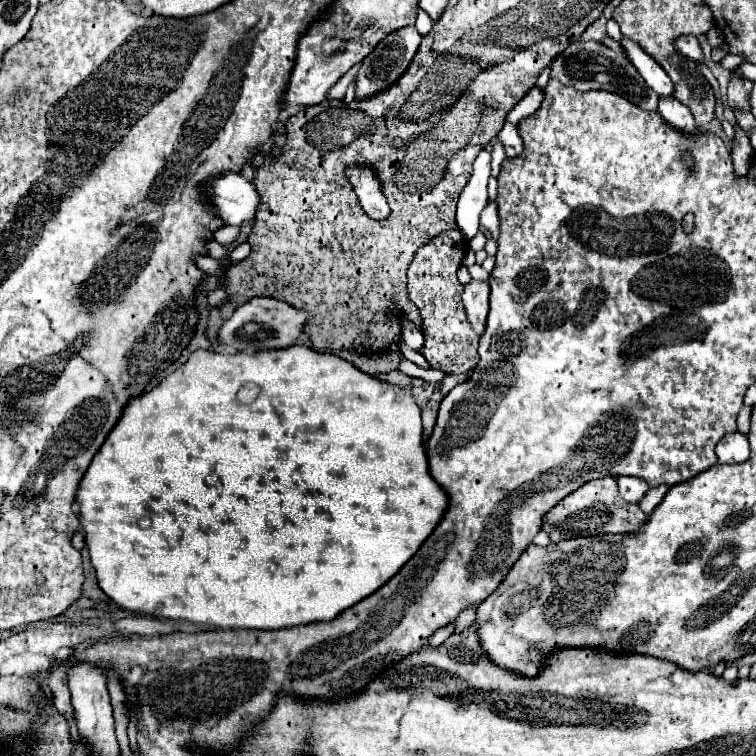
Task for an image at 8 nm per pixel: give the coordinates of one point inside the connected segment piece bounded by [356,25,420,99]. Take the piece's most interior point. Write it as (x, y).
(388, 61)

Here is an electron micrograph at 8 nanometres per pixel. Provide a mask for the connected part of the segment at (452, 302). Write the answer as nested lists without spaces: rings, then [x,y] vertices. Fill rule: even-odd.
[[[458,229],[444,231],[432,237],[424,247],[418,249],[410,267],[408,267],[408,295],[414,305],[420,309],[424,327],[424,349],[422,355],[434,369],[442,369],[446,373],[466,373],[472,371],[478,363],[478,335],[472,331],[466,311],[462,305],[464,285],[458,281],[456,271],[462,267],[466,255],[466,239]],[[440,287],[440,289],[432,289]]]

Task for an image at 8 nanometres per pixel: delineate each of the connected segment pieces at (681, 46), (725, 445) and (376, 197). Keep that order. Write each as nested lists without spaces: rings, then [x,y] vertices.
[[[686,35],[686,37],[680,37],[674,41],[676,49],[684,55],[684,57],[690,57],[694,61],[704,61],[702,59],[702,49],[698,45],[698,39],[694,35]]]
[[[740,431],[726,435],[716,445],[716,455],[718,455],[720,463],[744,463],[750,457],[748,437]]]
[[[350,167],[348,171],[350,183],[354,185],[354,191],[364,207],[366,213],[370,213],[372,219],[386,219],[386,197],[380,191],[380,183],[372,169],[368,167]]]

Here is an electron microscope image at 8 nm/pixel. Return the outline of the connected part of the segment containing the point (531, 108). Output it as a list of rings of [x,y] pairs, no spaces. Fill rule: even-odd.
[[[532,87],[532,89],[512,107],[512,111],[506,115],[506,121],[512,123],[512,125],[518,125],[524,117],[528,117],[530,113],[534,113],[534,111],[540,107],[542,97],[544,97],[542,91],[540,91],[538,87]]]

